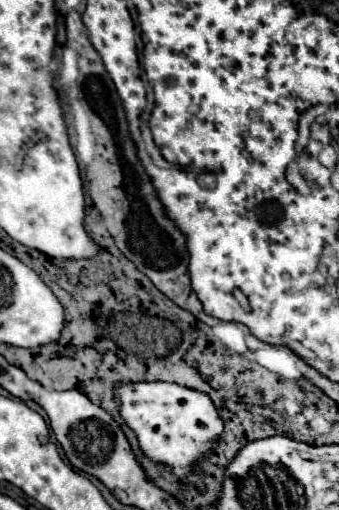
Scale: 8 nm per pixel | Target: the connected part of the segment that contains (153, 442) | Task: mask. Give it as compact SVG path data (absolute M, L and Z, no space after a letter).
M116 382L114 396L120 402L122 420L136 432L142 454L170 466L180 484L204 494L206 476L200 470L200 462L216 448L224 432L224 420L212 398L174 382Z

